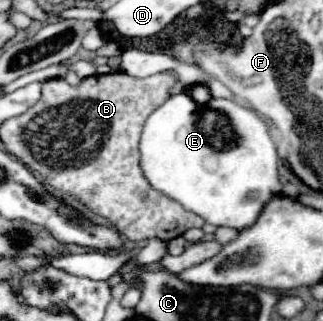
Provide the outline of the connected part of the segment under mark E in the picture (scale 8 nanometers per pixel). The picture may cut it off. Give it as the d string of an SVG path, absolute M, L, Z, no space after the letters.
M187 92L171 96L169 102L159 106L147 118L139 150L141 168L151 186L215 226L245 230L255 224L259 212L263 212L263 204L267 204L275 192L283 192L277 172L277 150L265 122L253 110L233 100L211 98L211 102L199 106Z

